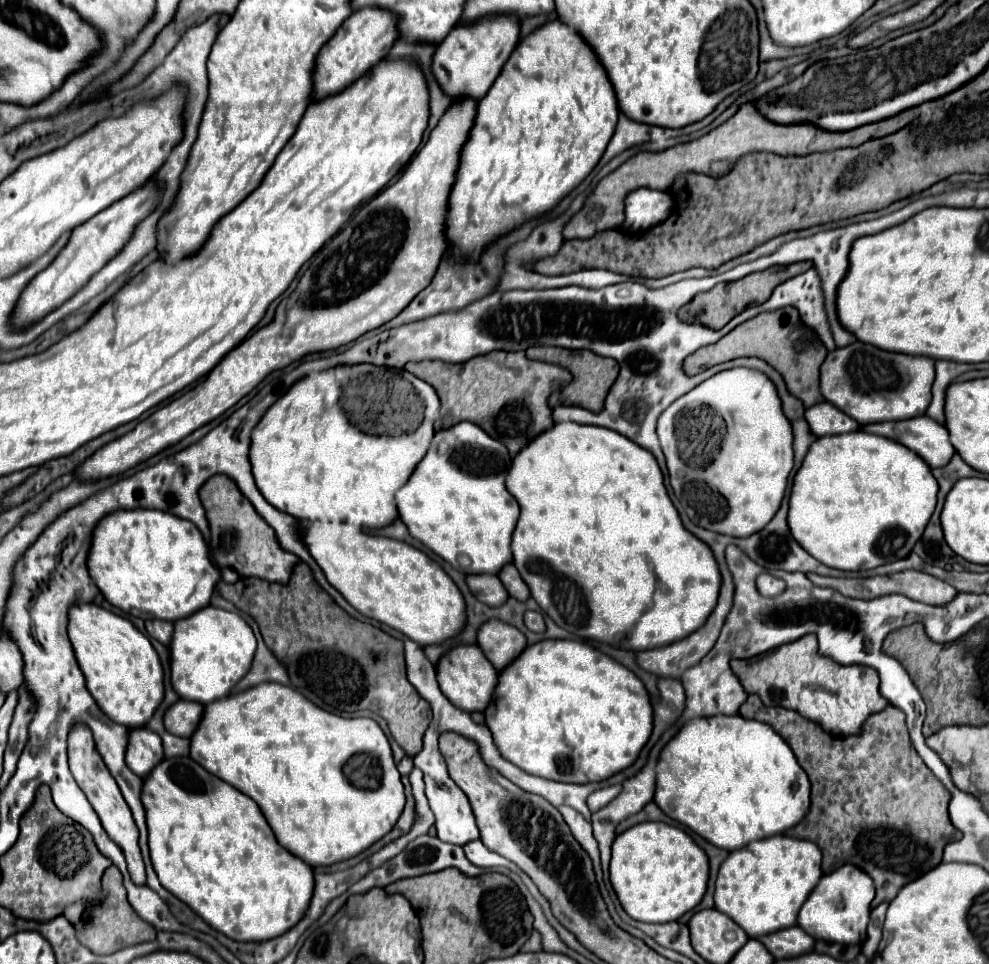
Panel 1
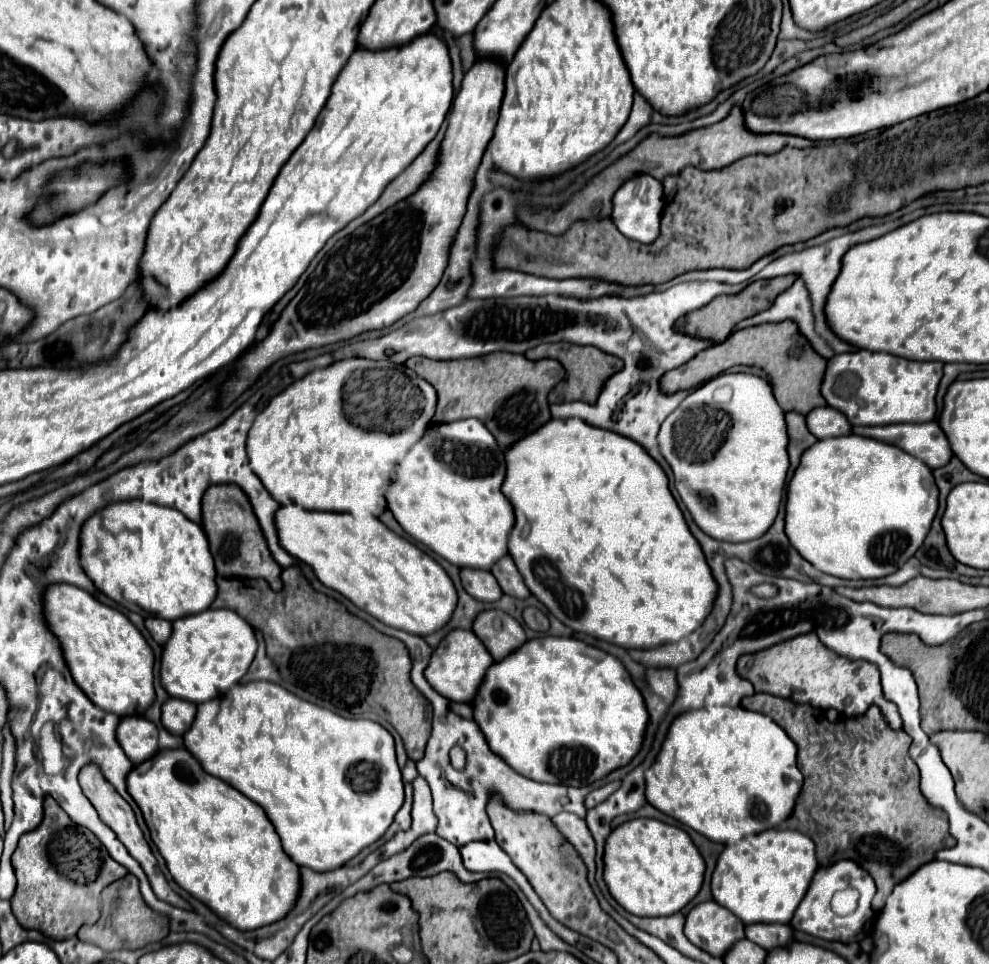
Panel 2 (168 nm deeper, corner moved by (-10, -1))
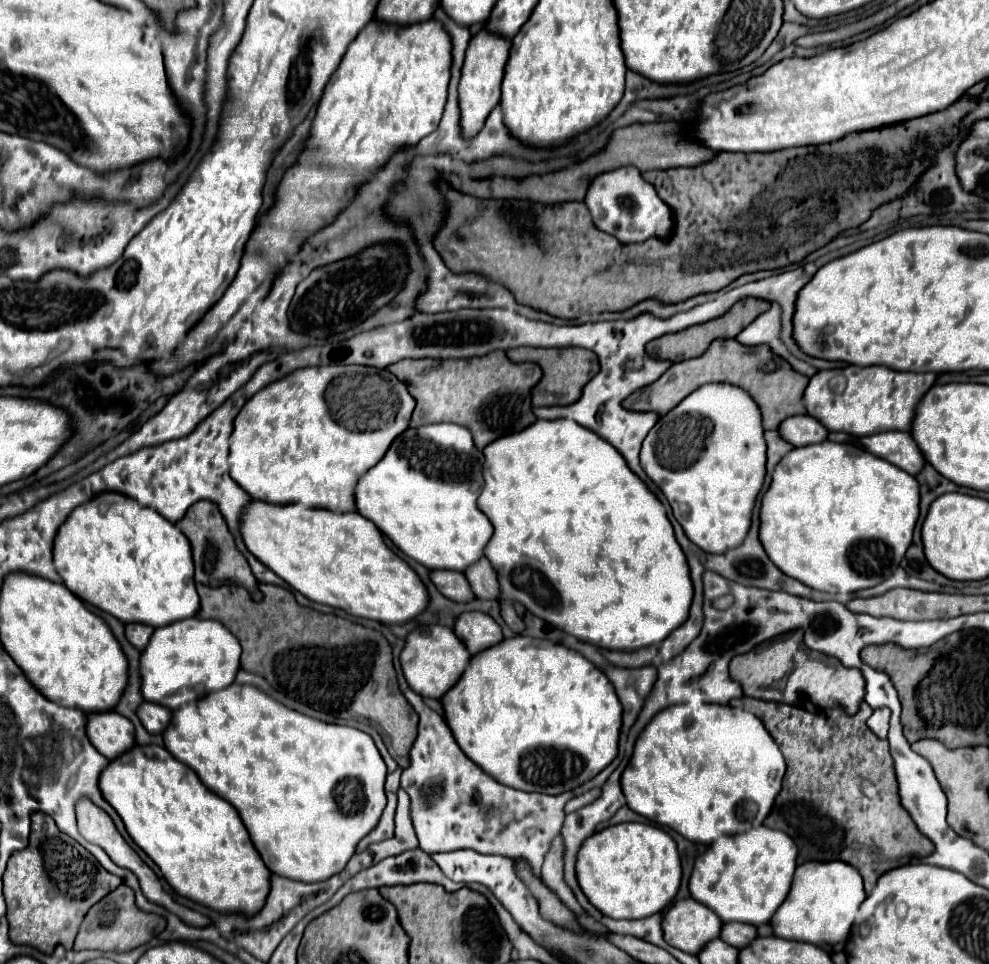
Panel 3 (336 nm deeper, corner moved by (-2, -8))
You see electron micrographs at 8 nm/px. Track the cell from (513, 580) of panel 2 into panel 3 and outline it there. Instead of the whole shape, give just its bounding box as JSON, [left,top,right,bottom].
[464,558,500,600]

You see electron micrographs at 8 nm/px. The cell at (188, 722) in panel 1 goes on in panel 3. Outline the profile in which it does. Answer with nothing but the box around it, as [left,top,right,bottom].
[138,702,172,734]

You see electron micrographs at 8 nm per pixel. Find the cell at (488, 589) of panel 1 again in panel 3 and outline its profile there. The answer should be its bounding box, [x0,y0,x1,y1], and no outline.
[432,570,474,602]

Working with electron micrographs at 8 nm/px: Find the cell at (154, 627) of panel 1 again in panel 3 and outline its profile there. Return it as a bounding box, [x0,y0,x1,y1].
[126,624,154,650]

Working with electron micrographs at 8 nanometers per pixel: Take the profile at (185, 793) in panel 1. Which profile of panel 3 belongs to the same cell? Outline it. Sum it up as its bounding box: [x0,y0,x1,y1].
[100,744,272,912]

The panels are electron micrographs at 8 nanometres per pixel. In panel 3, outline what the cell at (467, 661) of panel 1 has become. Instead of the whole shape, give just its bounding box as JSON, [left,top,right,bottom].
[400,626,470,700]

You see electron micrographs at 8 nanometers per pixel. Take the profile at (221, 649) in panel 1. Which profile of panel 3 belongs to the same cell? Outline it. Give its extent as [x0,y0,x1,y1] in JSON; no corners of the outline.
[140,618,240,710]

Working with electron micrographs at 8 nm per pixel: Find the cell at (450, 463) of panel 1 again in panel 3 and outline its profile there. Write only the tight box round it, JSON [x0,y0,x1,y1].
[358,424,494,572]

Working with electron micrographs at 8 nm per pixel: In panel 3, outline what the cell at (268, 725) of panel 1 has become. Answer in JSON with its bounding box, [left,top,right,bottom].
[164,684,386,882]

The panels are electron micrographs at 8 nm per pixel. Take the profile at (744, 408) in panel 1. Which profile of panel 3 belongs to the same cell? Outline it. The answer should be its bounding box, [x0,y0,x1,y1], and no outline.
[640,384,766,552]

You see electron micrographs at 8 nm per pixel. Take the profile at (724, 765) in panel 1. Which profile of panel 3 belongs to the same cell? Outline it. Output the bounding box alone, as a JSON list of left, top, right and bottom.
[622,696,786,844]

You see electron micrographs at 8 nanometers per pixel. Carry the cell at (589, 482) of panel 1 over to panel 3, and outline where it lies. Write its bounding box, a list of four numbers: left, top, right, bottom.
[478,420,694,652]

